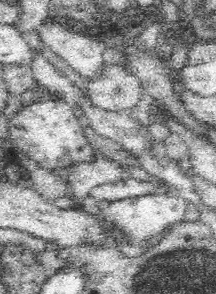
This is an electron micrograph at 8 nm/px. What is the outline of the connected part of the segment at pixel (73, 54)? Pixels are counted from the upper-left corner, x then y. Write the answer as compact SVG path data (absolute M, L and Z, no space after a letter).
M57 18L43 24L36 34L48 49L67 61L78 78L89 81L103 73L105 45L71 33Z

